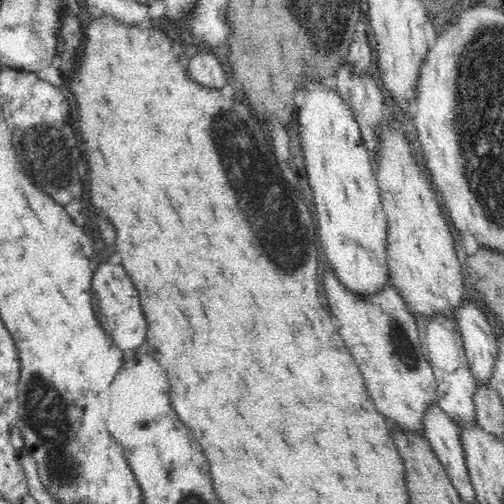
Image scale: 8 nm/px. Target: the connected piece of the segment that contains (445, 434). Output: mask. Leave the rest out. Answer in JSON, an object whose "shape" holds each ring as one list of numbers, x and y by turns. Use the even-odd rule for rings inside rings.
{"shape":[[438,402,428,406,423,423,423,435,429,440,438,460,444,465,462,500,465,503,476,501,477,494,467,469,459,426,442,410]]}

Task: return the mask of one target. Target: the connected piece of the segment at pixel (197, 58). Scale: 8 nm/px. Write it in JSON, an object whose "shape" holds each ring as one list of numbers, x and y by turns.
{"shape":[[197,51,190,60,187,61,190,77,197,83,218,89,227,84,230,80,226,77,226,72,222,68,222,62,212,52]]}

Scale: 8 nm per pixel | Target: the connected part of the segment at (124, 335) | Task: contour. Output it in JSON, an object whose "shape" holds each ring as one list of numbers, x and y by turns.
{"shape":[[100,264,94,270,92,294,92,307,94,307,96,318,106,335,122,351,138,350,138,346,142,346,146,340,146,318,142,314,138,292,132,286,126,270,116,264]]}

